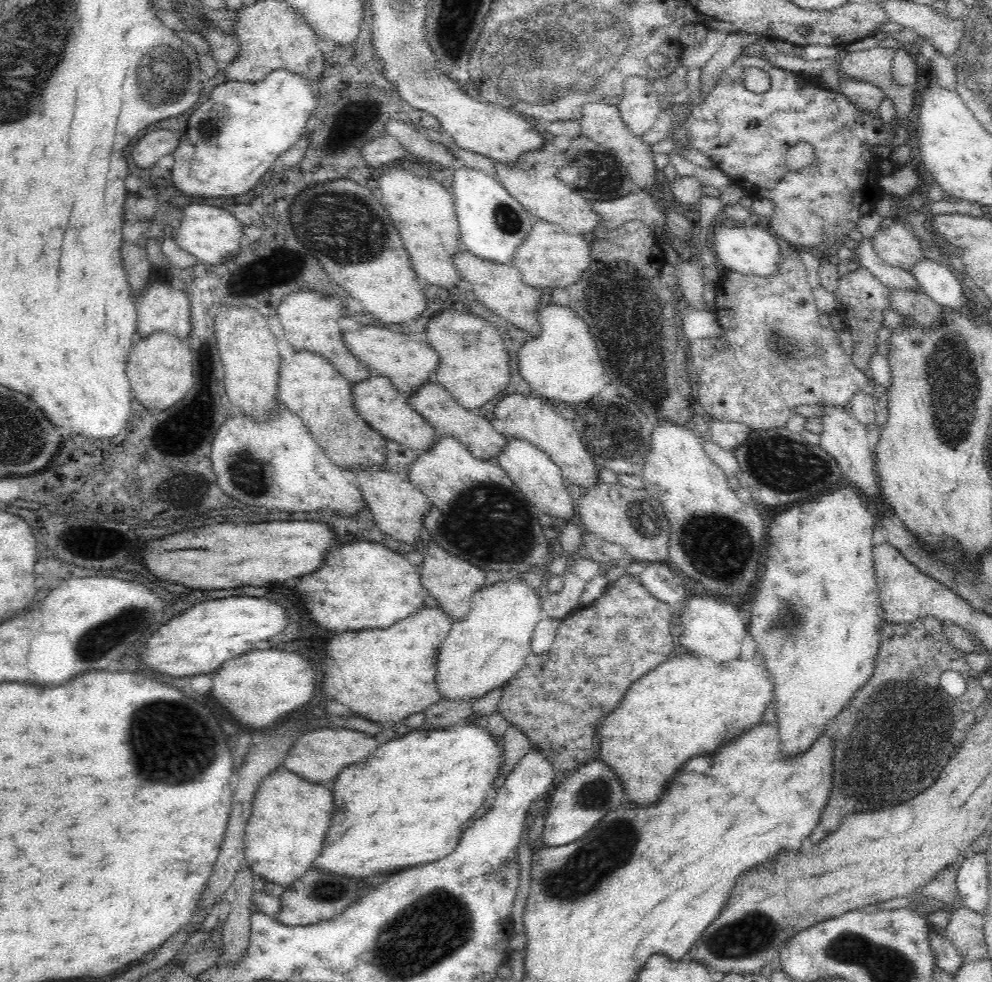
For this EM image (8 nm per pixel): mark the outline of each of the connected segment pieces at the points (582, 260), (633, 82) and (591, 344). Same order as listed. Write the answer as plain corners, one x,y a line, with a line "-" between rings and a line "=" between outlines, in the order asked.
534,220
530,236
514,251
512,265
520,271
522,282
530,287
567,288
590,266
590,238
569,235
558,224
=
628,77
623,82
622,100
617,104
621,119
638,137
650,130
664,104
660,105
652,80
644,77
=
553,303
538,311
541,326
538,336
528,336
518,352
518,368
530,388
546,398
562,400
569,405
588,402
607,384
607,376
594,337
576,311

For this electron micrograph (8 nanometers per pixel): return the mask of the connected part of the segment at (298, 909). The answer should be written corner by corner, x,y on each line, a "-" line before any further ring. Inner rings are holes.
312,869
312,872
304,874
300,880
295,880
285,887
284,892
279,896
280,912
274,916
274,919
278,923
290,926
316,924
340,916
358,898
358,882
354,878
344,878

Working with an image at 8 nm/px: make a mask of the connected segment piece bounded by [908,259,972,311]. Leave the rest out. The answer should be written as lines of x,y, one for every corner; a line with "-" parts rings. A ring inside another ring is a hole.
920,260
908,271
913,274
916,282
933,302
941,308
948,307
959,310
972,310
971,302
968,302
962,291
962,283
954,274
938,262
932,260

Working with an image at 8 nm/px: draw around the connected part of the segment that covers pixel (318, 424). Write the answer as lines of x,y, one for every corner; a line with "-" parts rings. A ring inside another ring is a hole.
297,350
291,359
281,359
278,400
301,418
324,455
334,465
350,471
376,465
389,469
385,445
388,438
374,430
356,413
351,386
352,383
343,378
333,364
313,352

